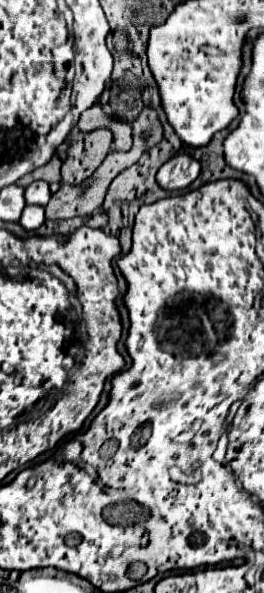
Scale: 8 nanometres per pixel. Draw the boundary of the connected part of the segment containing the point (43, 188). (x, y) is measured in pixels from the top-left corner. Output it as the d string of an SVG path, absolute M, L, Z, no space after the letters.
M33 181L27 189L25 189L25 201L29 205L41 205L45 207L51 199L51 189L49 189L49 183L45 181Z

